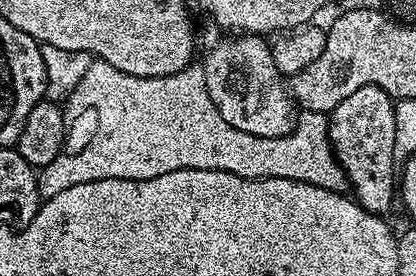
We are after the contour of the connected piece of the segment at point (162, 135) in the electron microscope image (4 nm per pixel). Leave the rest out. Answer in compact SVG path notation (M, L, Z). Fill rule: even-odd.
M91 59L80 86L70 93L64 104L66 137L64 146L52 162L37 173L38 195L45 198L68 190L68 186L80 186L80 182L96 182L104 178L128 178L147 180L160 174L172 174L172 170L195 168L196 170L224 170L249 180L264 178L292 178L296 182L308 182L329 192L347 191L346 172L334 156L330 144L330 121L325 112L303 111L297 117L294 129L288 136L264 138L256 134L244 134L236 126L228 126L220 118L220 110L208 94L208 86L201 66L191 66L171 76L140 78L108 66L108 62Z

